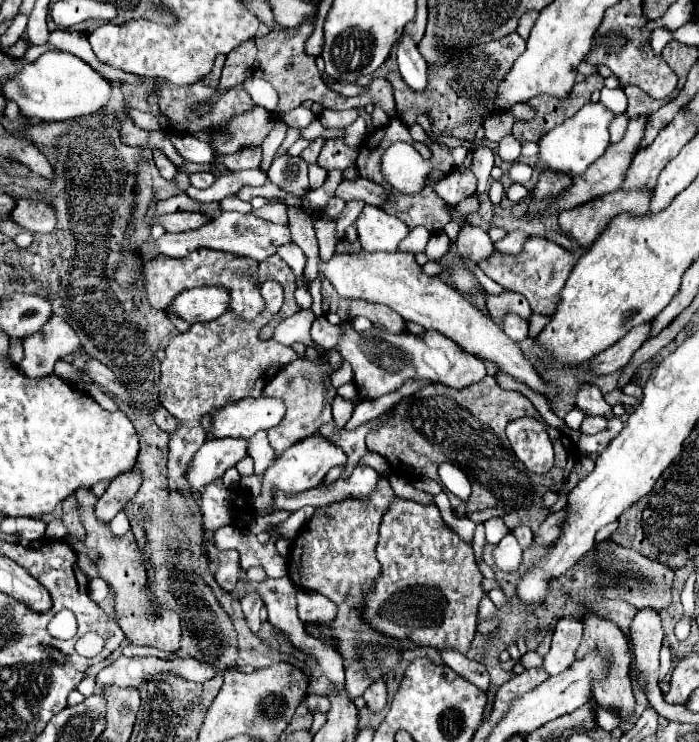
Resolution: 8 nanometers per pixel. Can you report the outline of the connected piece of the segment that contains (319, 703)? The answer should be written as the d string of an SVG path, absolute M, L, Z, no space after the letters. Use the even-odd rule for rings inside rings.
M308 693L306 705L308 705L308 711L322 711L322 713L328 713L330 711L330 699L326 695Z

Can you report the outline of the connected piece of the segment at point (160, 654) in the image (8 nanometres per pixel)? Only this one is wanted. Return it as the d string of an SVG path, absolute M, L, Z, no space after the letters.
M126 645L126 647L122 649L122 655L124 655L124 657L155 656L160 659L170 659L174 656L174 653L170 651L160 651L153 647L136 647L136 645Z

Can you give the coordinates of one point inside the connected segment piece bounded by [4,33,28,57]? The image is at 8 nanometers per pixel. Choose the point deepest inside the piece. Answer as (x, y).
(19, 48)

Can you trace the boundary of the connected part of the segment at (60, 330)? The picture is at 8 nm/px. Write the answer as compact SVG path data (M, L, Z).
M52 315L40 333L22 339L24 358L19 369L28 377L46 377L54 373L58 359L66 359L80 349L80 339L62 317Z

